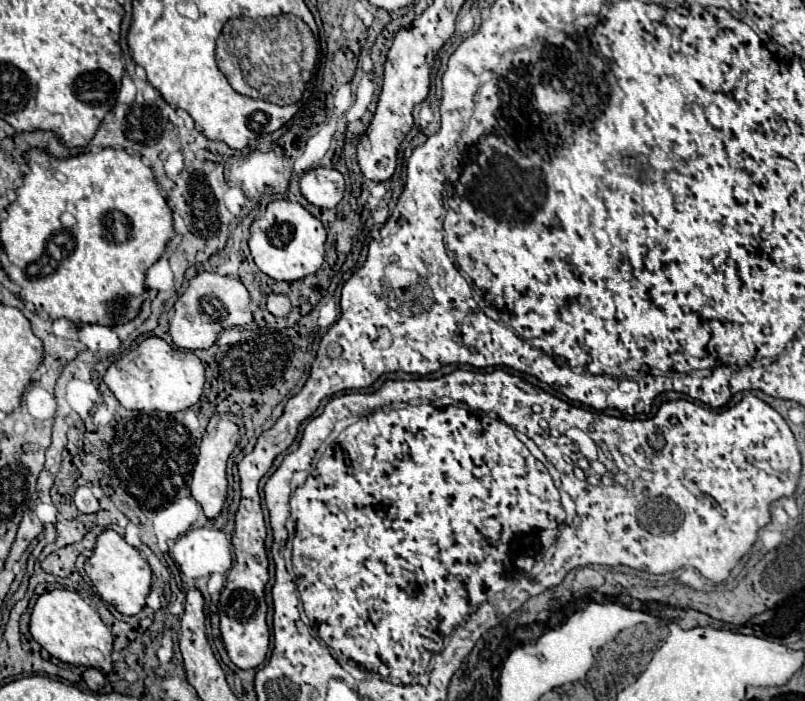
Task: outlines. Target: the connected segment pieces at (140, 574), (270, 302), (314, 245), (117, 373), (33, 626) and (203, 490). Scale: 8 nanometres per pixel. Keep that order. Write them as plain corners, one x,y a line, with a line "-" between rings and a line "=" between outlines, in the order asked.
105,529
97,535
93,555
85,561
85,573
93,581
101,599
111,603
123,615
135,615
145,605
145,597
151,591
151,567
117,531
=
269,295
269,299
267,299
267,309
269,309
273,315
277,315
277,317
285,317
285,315
289,313
289,309
291,309
291,303
289,303
289,299
283,297
283,295
=
277,199
253,221
249,251
255,265
277,281
297,281
315,273
325,257
325,227
301,203
=
149,337
139,343
131,353
111,363
103,381
127,409
157,409
165,413
177,413
195,405
201,399
205,369
201,359
193,351
181,351
179,347
169,345
161,337
=
53,589
43,593
31,611
29,631
33,639
53,657
57,657
63,663
71,665
83,665
83,667
95,667
101,671
113,669
113,635
109,627
101,621
99,613
85,603
75,591
69,589
=
217,413
209,419
207,431
205,431
205,435
201,439
201,445
199,445
199,457
197,457
197,463
195,463
193,483
191,483
191,495
203,507
207,517
217,517
223,509
225,495
227,495
225,467
227,467
227,459
229,459
231,451
235,449
235,445
241,439
241,435
243,435
243,427
241,427
241,419
237,415

